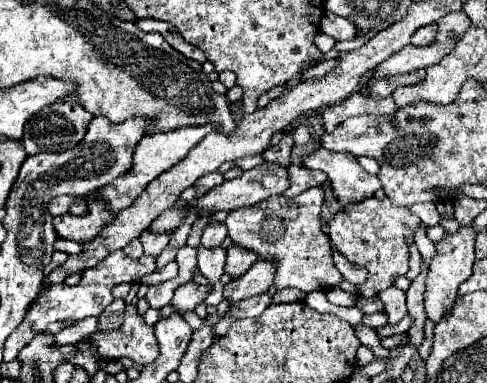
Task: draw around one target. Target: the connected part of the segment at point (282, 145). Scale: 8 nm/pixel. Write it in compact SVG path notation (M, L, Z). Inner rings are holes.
M283 134L281 142L279 142L277 146L267 148L267 150L263 152L263 158L265 158L265 160L275 160L275 162L279 162L281 166L289 166L289 164L291 164L291 160L289 160L291 146L293 146L293 136L291 136L291 134Z

